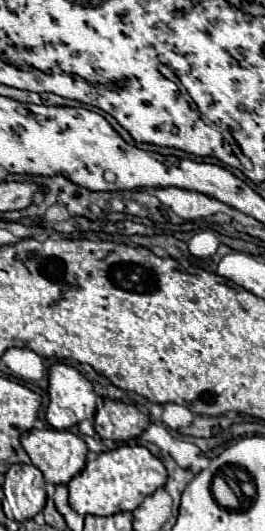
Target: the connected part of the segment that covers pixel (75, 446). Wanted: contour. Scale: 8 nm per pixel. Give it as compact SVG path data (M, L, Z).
M30 429L26 433L22 433L20 443L24 447L24 451L28 453L32 465L36 465L42 475L44 481L50 485L60 485L60 483L68 483L76 473L80 473L80 469L86 463L86 453L88 447L86 443L70 433L70 431L56 431L56 429Z

